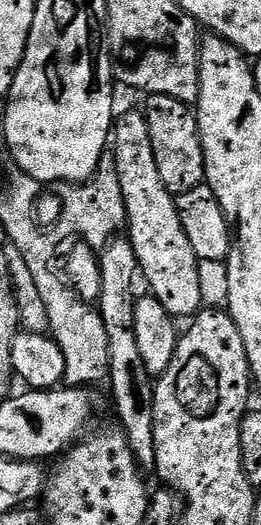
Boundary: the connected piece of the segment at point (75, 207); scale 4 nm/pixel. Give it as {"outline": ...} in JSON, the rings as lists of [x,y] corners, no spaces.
{"outline":[[[107,150],[100,158],[93,177],[85,183],[72,185],[69,192],[62,193],[63,208],[61,218],[45,234],[49,237],[49,248],[59,248],[63,241],[75,235],[86,245],[103,248],[110,238],[118,235],[127,224],[126,206],[119,186],[118,164],[112,151]]]}

